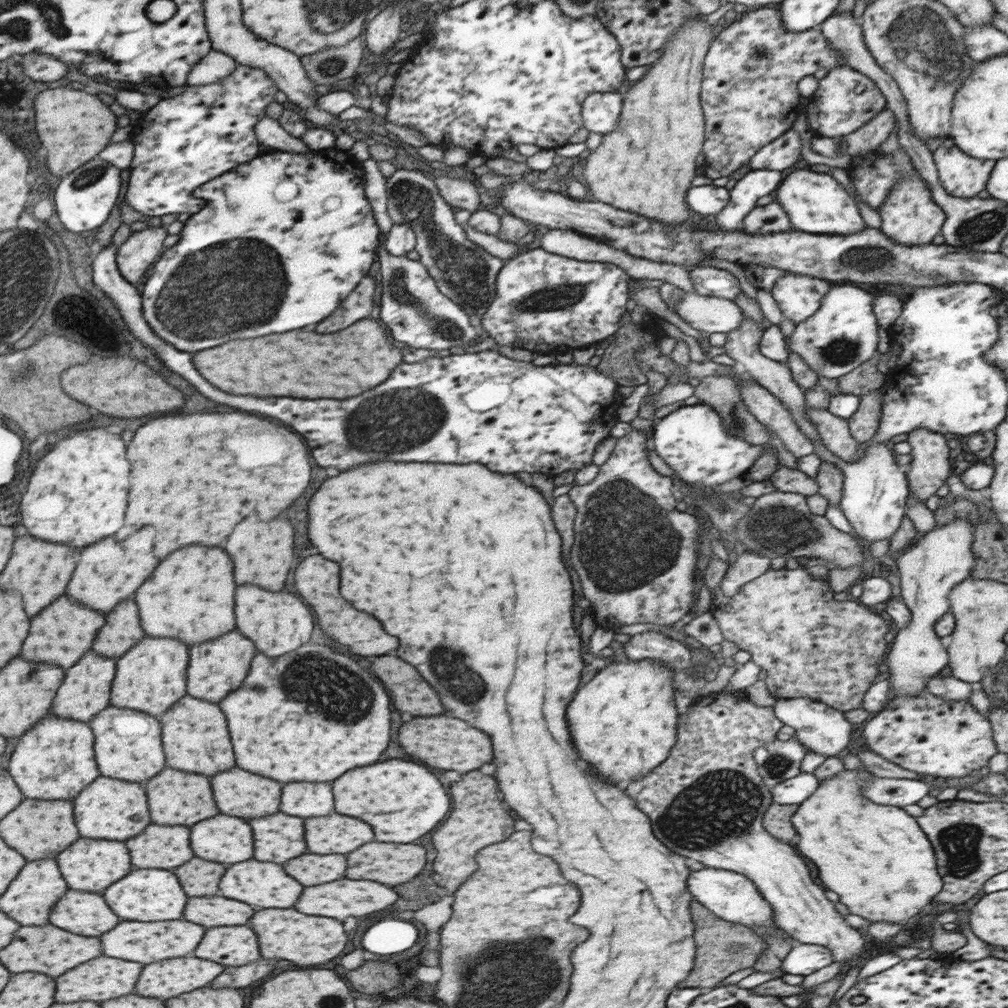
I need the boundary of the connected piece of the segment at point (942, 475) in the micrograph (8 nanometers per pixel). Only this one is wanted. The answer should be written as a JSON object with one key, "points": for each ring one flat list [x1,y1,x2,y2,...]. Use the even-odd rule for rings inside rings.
{"points":[[926,428,912,430,907,442,912,447,912,461,906,472,910,495,918,497,925,504,951,476,950,470,954,464,950,461,951,449,944,435]]}

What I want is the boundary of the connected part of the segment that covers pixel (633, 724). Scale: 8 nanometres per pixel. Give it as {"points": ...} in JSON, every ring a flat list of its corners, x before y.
{"points":[[623,656,615,658,608,670,604,668,602,672,598,672,586,686,576,692,574,700,568,704,566,720,580,756,606,780,624,784,622,788,626,788,630,780,662,764,677,741,679,712,674,686,677,686,675,672,660,661,633,661]]}

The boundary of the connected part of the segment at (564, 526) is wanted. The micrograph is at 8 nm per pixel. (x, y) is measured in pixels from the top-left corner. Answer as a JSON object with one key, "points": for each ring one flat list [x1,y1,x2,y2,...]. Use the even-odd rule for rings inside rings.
{"points":[[566,493,555,498,551,510,554,524,558,528,557,532,562,540,562,550,564,550,562,556,566,560,568,554,570,554,572,544,574,544,573,522,576,518,577,508,572,502,569,493]]}

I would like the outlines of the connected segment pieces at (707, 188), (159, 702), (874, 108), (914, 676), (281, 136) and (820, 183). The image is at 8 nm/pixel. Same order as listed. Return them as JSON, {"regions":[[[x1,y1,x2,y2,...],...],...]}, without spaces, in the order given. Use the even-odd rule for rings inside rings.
{"regions":[[[694,185,686,192,686,203,697,216,716,215,728,205,729,190,715,185]],[[145,635,123,658,118,658,116,679,113,683,112,705,131,708,150,716,162,716,187,694,189,647,172,638]],[[846,65,836,67,819,80,818,88,802,110,801,121,814,135,834,138,845,137,862,128,879,112,887,108,887,100,877,84,864,74]],[[954,519,944,525,936,524,932,532,922,536,895,558,900,572,903,603,912,613,909,626,895,631,895,640,884,658,890,673,887,680,896,692,895,697,916,696,918,692,926,691,926,684,948,664,945,639,936,634,933,626,942,615,950,611,949,594,952,588,968,578,975,566,972,553,975,523,974,520]],[[264,115,256,124,256,135,260,143,266,147,276,148,278,151,309,153,312,151,304,144,302,138,288,134,276,120]],[[800,168,782,179,776,191,776,201,786,211,792,228,817,235,849,235,867,226,858,205,831,174]]]}

